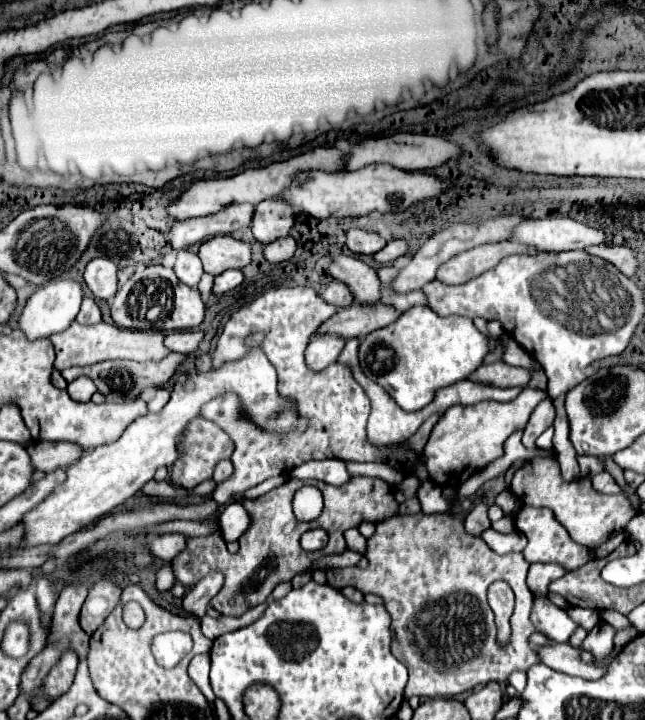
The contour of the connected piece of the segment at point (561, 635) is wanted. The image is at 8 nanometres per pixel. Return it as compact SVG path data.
M539 596L533 600L531 622L541 634L545 634L553 642L567 642L577 628L577 624L567 616L567 612L555 606L547 596Z

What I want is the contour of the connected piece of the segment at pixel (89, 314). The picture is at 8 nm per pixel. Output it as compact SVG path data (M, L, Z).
M83 298L81 312L77 314L77 322L79 324L97 324L97 322L101 322L101 310L97 308L93 298Z

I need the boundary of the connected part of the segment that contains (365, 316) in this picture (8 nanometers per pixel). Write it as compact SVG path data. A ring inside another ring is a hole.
M351 304L349 308L337 310L329 320L325 320L315 334L333 334L339 338L359 338L363 340L369 332L387 326L399 318L399 312L395 312L389 306L375 304L375 306L361 306Z

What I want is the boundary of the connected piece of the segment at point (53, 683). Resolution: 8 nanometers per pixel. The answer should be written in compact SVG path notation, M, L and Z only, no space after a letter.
M65 652L65 656L61 658L61 662L49 672L49 676L43 682L43 688L37 690L35 694L45 694L47 698L55 700L61 694L65 694L75 678L75 670L77 670L77 656L75 652Z

